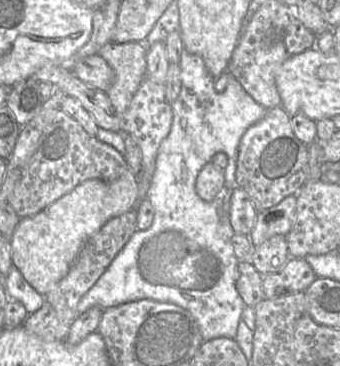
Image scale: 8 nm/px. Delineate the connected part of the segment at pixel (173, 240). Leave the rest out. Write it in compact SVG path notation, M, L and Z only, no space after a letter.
M184 47L179 66L181 90L172 103L171 129L159 146L155 172L146 196L154 208L153 223L146 230L135 231L103 275L81 298L78 313L82 314L92 307L105 310L128 302L151 299L173 303L188 310L196 319L204 341L219 337L235 339L246 304L236 288L239 260L232 245L234 230L229 216L223 213L223 197L206 202L196 193L195 184L203 166L211 162L216 153L223 152L228 158L224 169L224 187L234 189L237 186L235 173L240 140L249 127L263 119L268 109L257 103L233 75L229 76L225 90L216 92L216 79L207 70L203 59L189 53Z

